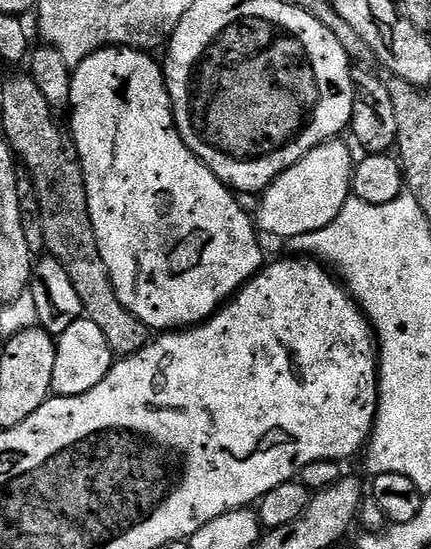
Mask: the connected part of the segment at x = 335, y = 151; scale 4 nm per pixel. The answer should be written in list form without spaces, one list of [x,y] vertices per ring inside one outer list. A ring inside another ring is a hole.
[[[332,140],[313,148],[297,164],[275,177],[274,182],[262,191],[257,213],[257,226],[264,235],[290,240],[317,232],[325,224],[337,220],[337,212],[345,205],[351,193],[353,157],[343,140]]]

